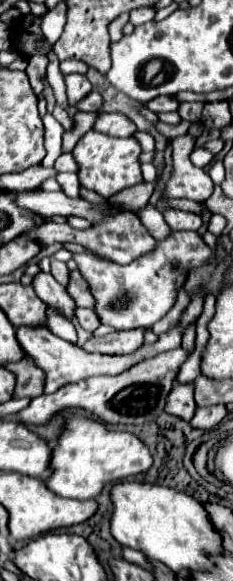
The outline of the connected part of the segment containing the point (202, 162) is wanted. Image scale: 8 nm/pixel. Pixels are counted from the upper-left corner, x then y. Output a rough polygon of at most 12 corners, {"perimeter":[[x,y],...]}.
{"perimeter":[[207,148],[191,152],[191,162],[199,168],[213,160]]}

